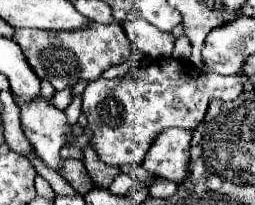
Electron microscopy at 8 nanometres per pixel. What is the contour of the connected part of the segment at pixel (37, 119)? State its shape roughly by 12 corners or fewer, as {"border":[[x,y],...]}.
{"border":[[50,100],[16,104],[36,156],[60,174],[62,146],[72,140]]}

